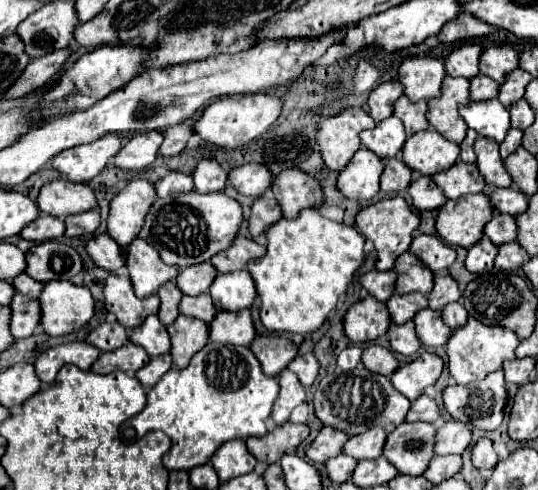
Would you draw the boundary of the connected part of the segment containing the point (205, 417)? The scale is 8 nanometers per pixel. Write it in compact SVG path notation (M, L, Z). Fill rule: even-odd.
M207 343L197 355L193 355L187 369L173 367L173 371L167 371L167 375L161 377L161 381L147 393L145 409L131 419L131 425L137 431L137 437L143 437L149 431L163 431L165 435L169 435L173 447L167 453L167 457L163 457L165 467L169 471L191 471L191 467L209 463L215 451L227 441L263 437L267 433L265 421L271 415L277 397L279 397L277 379L263 375L259 361L249 347Z

